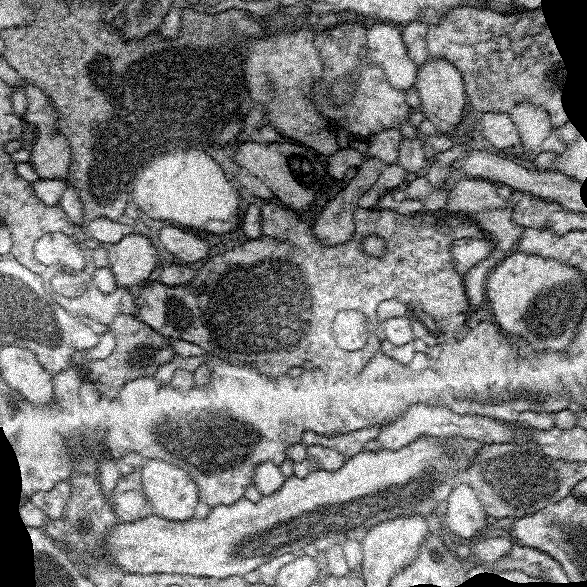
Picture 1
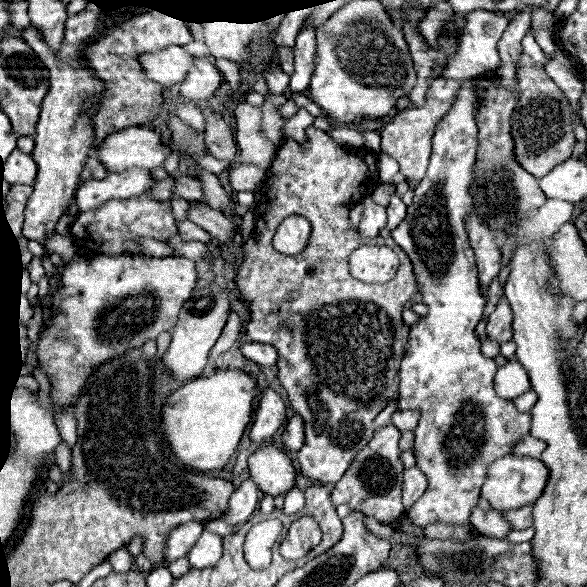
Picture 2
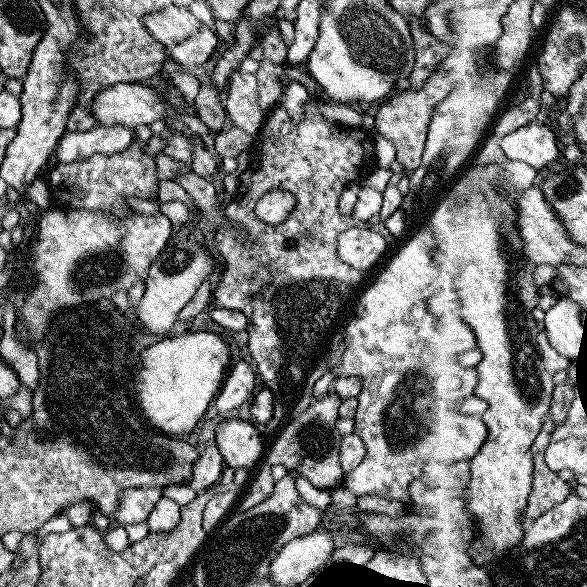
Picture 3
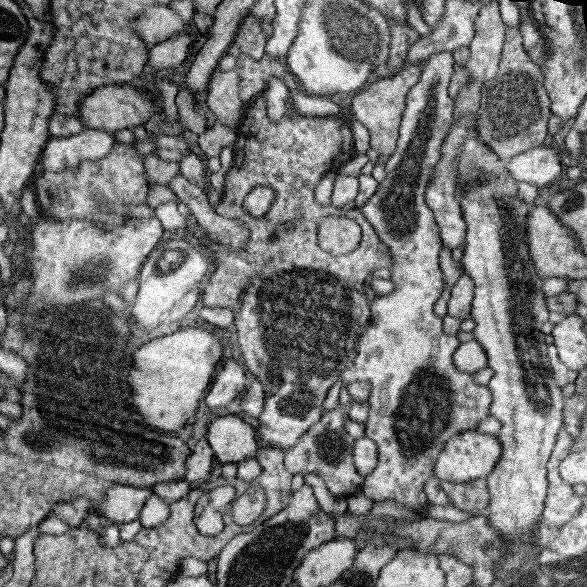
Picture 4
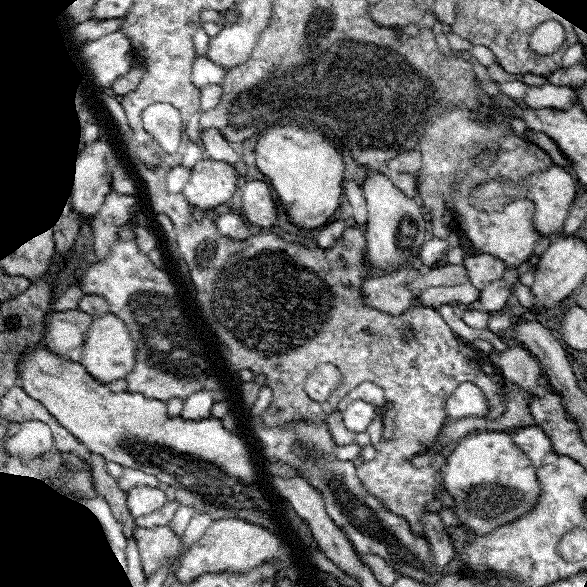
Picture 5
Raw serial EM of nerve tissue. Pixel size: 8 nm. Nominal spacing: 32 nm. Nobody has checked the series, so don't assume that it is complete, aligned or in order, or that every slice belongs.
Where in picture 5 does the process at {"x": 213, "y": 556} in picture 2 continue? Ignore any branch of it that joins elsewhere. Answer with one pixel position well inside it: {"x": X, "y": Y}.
{"x": 205, "y": 72}

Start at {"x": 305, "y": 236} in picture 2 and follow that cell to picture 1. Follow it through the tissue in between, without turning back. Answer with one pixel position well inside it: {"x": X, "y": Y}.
{"x": 373, "y": 246}

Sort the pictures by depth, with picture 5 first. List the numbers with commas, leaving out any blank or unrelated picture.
5, 1, 4, 3, 2

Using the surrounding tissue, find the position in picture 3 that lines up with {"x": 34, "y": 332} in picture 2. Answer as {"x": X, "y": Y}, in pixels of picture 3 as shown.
{"x": 3, "y": 276}

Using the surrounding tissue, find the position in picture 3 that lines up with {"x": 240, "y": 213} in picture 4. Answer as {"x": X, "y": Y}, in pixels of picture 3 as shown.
{"x": 254, "y": 216}

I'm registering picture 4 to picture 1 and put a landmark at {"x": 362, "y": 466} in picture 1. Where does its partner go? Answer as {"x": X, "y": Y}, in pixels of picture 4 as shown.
{"x": 475, "y": 261}

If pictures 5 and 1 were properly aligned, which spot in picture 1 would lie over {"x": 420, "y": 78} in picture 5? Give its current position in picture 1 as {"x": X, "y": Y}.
{"x": 210, "y": 48}

